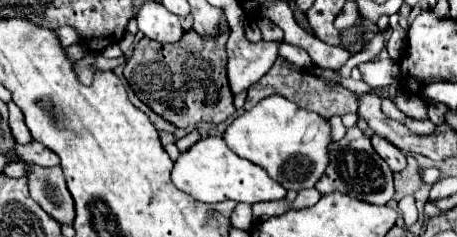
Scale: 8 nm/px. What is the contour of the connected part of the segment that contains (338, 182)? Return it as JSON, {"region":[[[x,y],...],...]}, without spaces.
{"region":[[[347,128],[347,134],[339,142],[331,142],[329,152],[331,164],[327,164],[327,172],[315,184],[321,194],[337,190],[371,204],[387,204],[393,198],[393,172],[373,150],[371,140],[359,128]]]}

